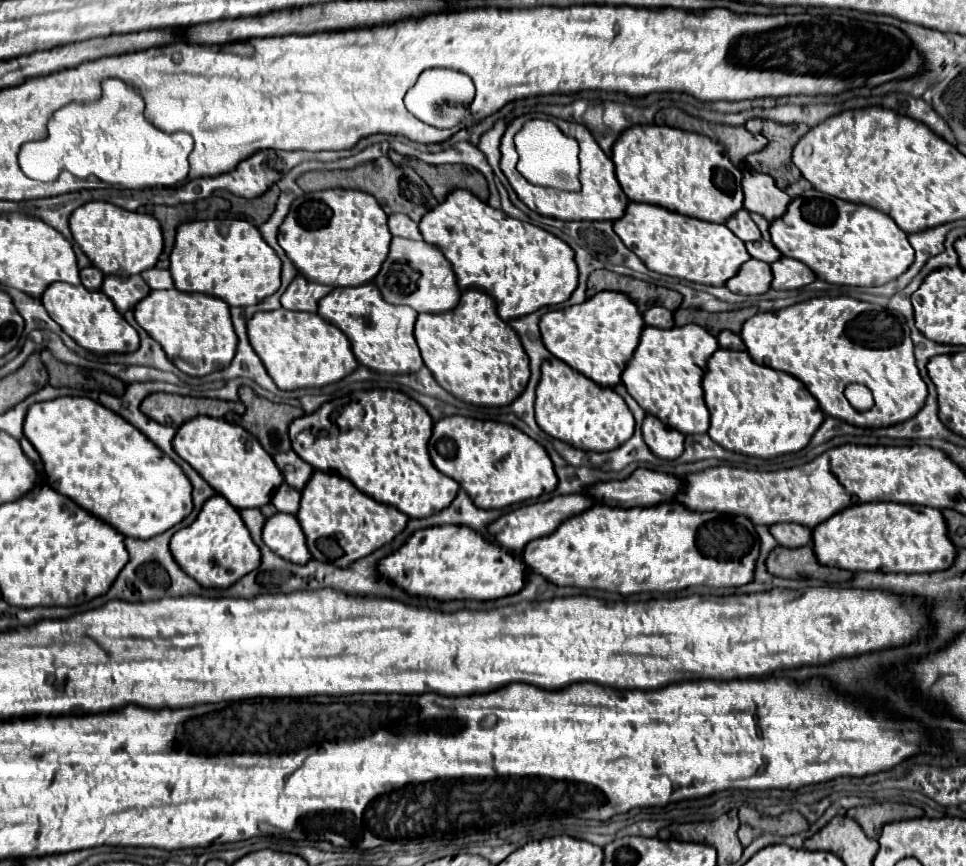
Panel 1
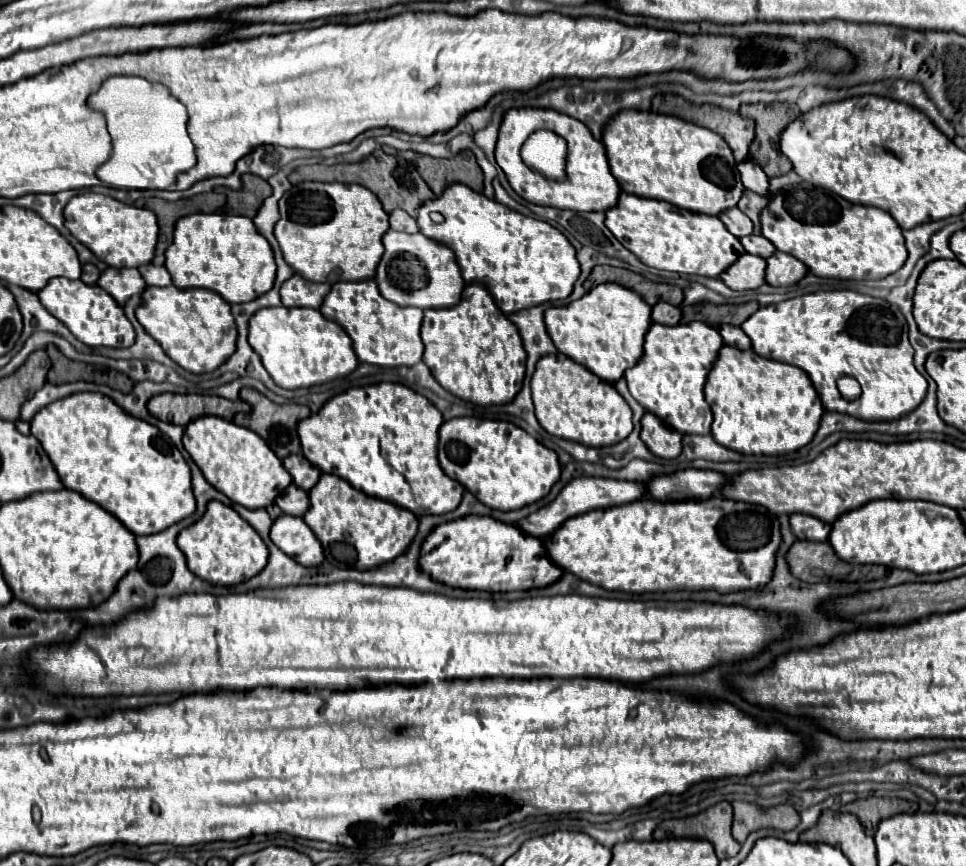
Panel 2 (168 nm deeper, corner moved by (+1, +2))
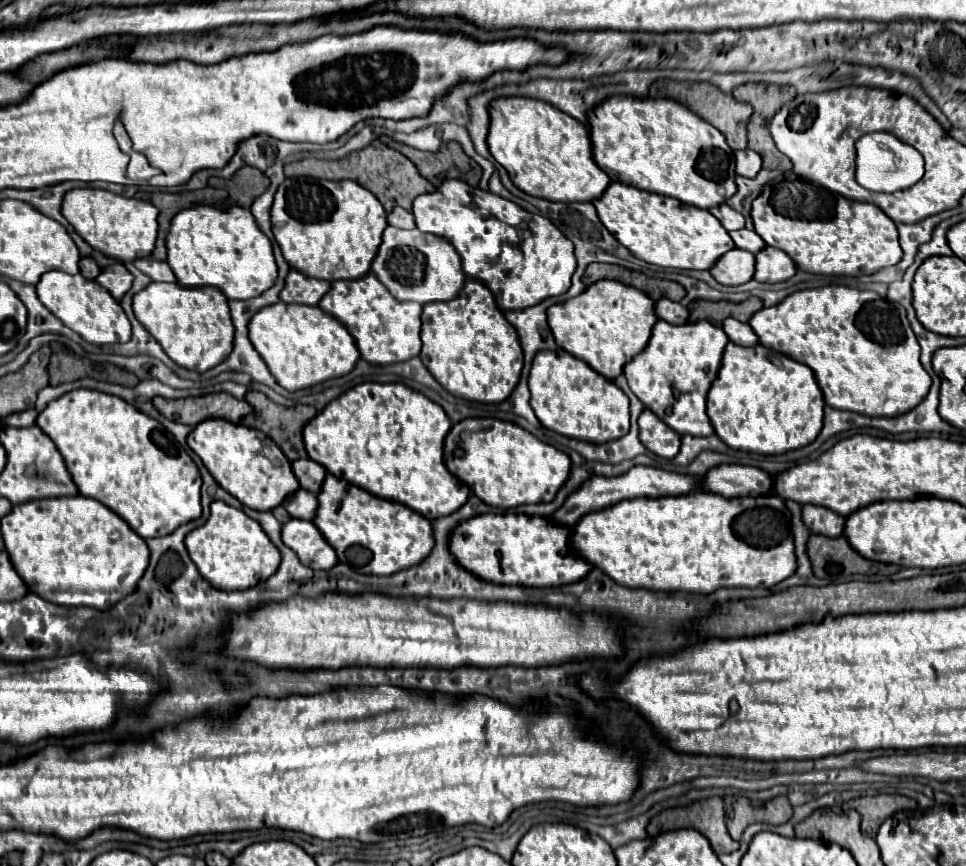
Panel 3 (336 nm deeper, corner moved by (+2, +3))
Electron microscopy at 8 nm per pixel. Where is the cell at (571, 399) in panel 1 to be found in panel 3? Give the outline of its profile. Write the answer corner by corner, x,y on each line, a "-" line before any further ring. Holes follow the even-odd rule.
562,348
544,350
534,356
528,386
532,392
532,410
548,430
596,444
616,440
630,430
626,394
612,380
604,378
584,360
574,358

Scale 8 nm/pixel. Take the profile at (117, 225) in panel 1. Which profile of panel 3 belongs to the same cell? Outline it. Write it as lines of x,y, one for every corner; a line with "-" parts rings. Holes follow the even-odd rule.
74,188
64,194
62,214
94,250
100,250
118,262
134,262
150,256
154,250
158,236
158,208
150,202
124,198
98,188

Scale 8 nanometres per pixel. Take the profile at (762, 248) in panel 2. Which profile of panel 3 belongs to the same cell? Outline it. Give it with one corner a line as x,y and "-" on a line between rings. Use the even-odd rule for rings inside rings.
742,228
742,230
734,230
734,232
730,232
730,236
732,236
732,240
734,240
734,244
736,244
738,248
748,250
748,252
752,252
752,254
756,254
758,250
762,250
762,248
766,246
764,240
762,240
754,230
746,230
746,228

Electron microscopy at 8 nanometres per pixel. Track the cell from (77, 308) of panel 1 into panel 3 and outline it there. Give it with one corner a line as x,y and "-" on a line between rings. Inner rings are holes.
50,270
42,274
40,282
36,284
38,300
68,328
78,332
90,344
114,344
114,342
128,342
130,340
130,320
124,314
122,306
110,298
110,292
102,290
98,282
82,278
82,274
66,274
60,270

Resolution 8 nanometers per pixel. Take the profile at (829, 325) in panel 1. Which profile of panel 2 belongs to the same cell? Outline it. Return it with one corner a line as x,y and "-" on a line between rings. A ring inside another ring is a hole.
817,291
781,301
777,305
761,307
741,325
741,329
751,339
751,347
757,355
803,369
813,381
813,387
827,411
839,411
867,421
885,421
891,409
891,419
901,419
903,415
911,413
927,393
927,381
913,365
913,347
907,339
907,321
899,307
885,299
861,295
857,291
-
843,375
859,381
863,389
859,399
847,401
841,397
837,391
837,379

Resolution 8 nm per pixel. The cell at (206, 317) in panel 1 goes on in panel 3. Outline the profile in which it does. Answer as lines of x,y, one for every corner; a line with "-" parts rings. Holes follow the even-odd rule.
150,282
132,298
138,322
158,340
172,362
188,370
206,372
218,366
230,352
234,326
228,300
218,288
184,288
180,284

